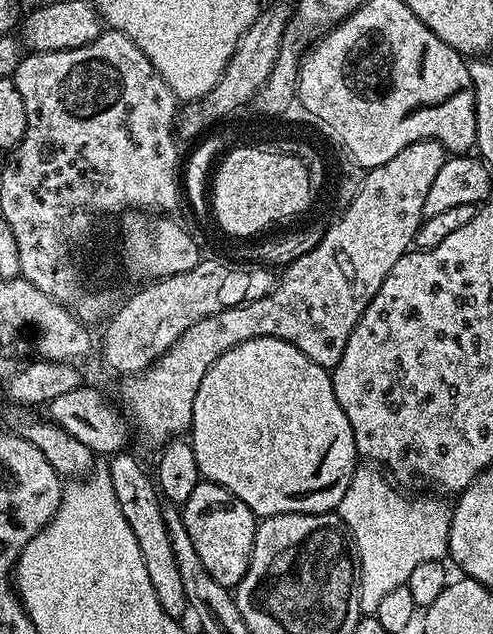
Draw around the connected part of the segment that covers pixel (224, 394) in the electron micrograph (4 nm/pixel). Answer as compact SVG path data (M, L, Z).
M257 337L229 349L215 364L208 369L205 377L201 377L201 385L197 385L197 397L193 397L193 417L189 442L197 457L199 474L208 483L221 485L229 493L233 493L257 517L268 515L325 515L334 512L345 497L345 489L349 489L349 481L357 470L357 456L353 429L349 425L349 417L345 417L345 409L337 405L337 393L333 393L331 371L317 365L297 345L289 345L289 341L281 341L277 337Z

